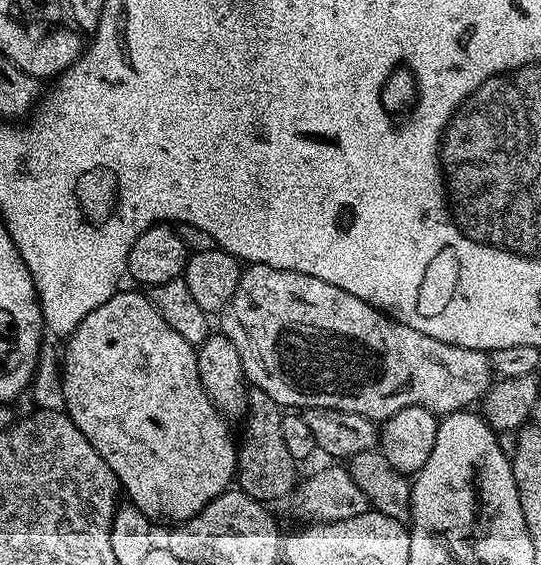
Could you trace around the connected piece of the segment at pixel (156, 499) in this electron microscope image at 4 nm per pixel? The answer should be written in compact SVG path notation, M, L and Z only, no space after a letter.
M126 289L116 291L113 297L109 297L109 301L105 301L105 305L97 305L97 309L93 309L93 313L86 315L81 321L81 325L77 325L75 332L66 336L65 343L67 343L67 348L64 349L63 355L61 354L65 413L71 418L73 425L77 425L77 429L81 429L81 433L85 433L89 445L93 445L93 449L97 449L97 453L105 461L105 465L109 465L109 469L113 469L116 479L119 480L119 486L125 492L129 502L137 509L141 509L141 513L145 513L147 519L156 524L184 523L186 519L191 519L197 513L201 513L201 509L205 509L205 505L209 505L209 501L213 501L222 491L226 491L232 486L235 479L237 443L233 435L231 439L231 431L227 428L228 420L213 405L201 385L201 377L197 373L196 348L189 341L185 341L185 337L181 337L181 333L177 333L167 324L165 317L161 317L161 313L157 313L157 309L151 304L150 298L146 294L138 295L137 292L126 291Z

